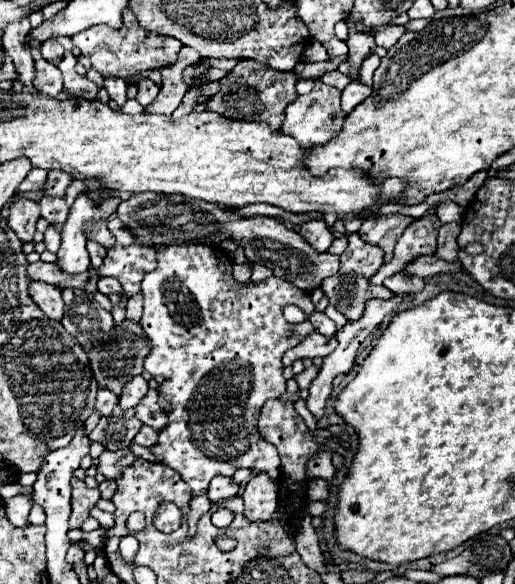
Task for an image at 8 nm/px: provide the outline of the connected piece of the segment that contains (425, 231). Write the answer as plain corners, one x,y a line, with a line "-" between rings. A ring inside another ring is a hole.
426,213
422,219
414,221
398,239
394,249
394,259
390,263
384,263
380,271
370,279
370,283
382,285
382,281
388,275
402,271
408,263
412,263
412,259
420,255
434,255
438,249
436,237
438,237
440,225
442,223
434,213

